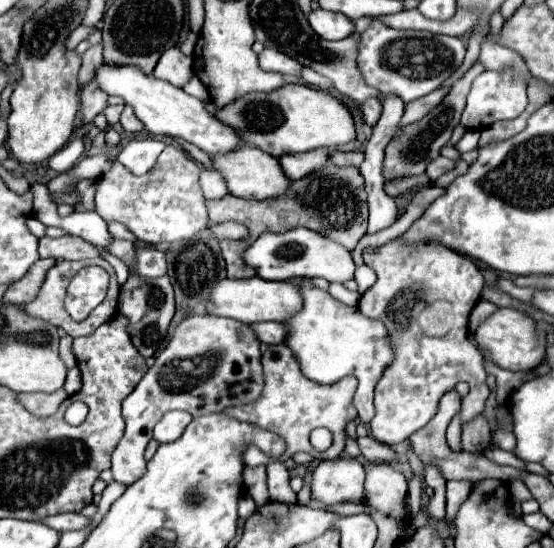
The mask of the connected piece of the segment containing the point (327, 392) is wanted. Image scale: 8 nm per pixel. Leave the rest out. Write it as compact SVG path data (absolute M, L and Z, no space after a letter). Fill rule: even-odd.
M285 344L269 346L269 350L261 356L261 364L263 364L263 372L265 372L265 394L259 398L259 402L227 408L223 412L229 418L235 418L239 422L247 422L247 424L259 426L263 430L271 430L273 434L279 434L287 444L285 452L281 454L281 462L285 462L287 458L291 458L291 454L301 452L301 450L309 452L317 460L337 458L345 446L345 424L347 424L347 420L357 416L357 412L351 404L357 380L343 378L341 382L329 384L329 386L317 384L301 374L295 356L291 354L291 350L287 350ZM319 426L331 430L331 434L333 434L333 444L325 452L317 452L309 442L311 430L315 430Z

